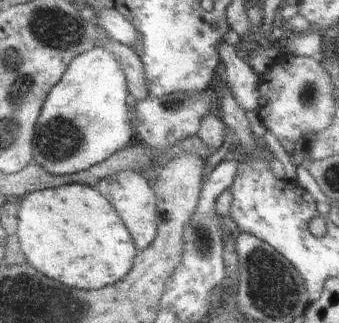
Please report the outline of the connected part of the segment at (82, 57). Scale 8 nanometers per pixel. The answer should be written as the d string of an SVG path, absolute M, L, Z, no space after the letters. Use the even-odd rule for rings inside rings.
M96 45L74 57L60 81L50 89L43 109L40 110L32 140L32 145L34 145L32 163L40 165L52 175L72 175L89 169L92 165L116 153L118 149L130 145L130 141L135 136L130 119L128 119L129 107L126 97L129 97L129 94L122 67L110 51Z

